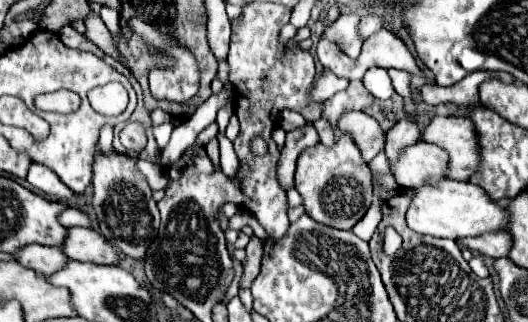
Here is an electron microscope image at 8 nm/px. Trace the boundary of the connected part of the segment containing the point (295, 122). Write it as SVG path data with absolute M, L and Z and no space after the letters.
M284 110L280 114L280 128L284 132L290 132L290 130L298 130L302 126L306 126L306 118L300 114L300 112L292 112L292 110Z

